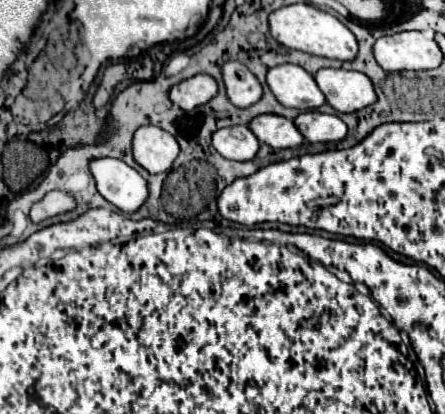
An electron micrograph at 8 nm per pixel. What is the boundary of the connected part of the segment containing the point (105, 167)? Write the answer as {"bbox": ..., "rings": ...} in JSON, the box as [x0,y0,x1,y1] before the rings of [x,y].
{"bbox":[89,159,149,213],"rings":[[[91,159],[89,171],[97,183],[97,191],[119,211],[133,213],[145,203],[149,193],[145,179],[121,159]]]}

